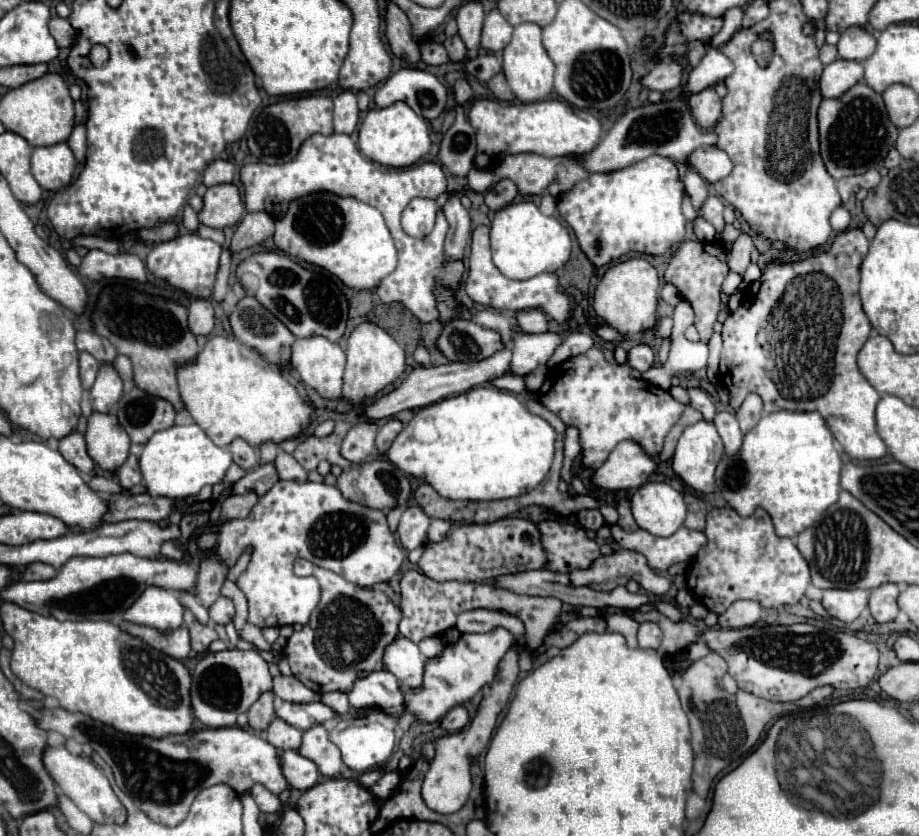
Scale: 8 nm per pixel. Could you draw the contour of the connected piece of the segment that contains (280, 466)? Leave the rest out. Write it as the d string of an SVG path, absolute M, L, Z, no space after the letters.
M280 451L280 453L278 453L278 457L274 459L274 465L276 465L276 469L278 469L280 479L292 479L292 481L298 481L298 483L308 481L308 479L306 479L308 473L304 471L304 467L302 467L292 455L288 455L286 451Z

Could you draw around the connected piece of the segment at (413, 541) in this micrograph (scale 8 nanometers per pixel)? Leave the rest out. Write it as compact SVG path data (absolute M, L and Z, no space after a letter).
M420 505L408 507L402 513L402 519L398 525L398 537L400 537L402 547L410 551L410 549L424 545L428 527L430 527L430 517L424 513L424 509Z

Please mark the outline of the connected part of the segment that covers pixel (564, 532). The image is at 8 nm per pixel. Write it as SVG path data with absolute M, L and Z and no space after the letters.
M542 521L536 527L548 559L544 569L548 571L570 573L578 567L586 569L596 557L600 557L598 543L576 523L562 525L558 521Z

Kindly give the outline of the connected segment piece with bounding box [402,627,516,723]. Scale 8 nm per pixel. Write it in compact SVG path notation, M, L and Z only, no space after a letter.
M496 627L488 633L470 633L470 635L462 635L456 643L452 645L446 645L442 649L442 653L438 657L430 657L426 659L426 667L424 667L424 683L418 691L408 691L408 689L402 689L402 695L404 695L404 711L414 715L420 723L434 723L434 721L440 721L454 705L462 705L466 701L470 701L484 685L492 683L494 681L494 675L496 675L496 665L500 663L500 659L504 657L504 653L510 649L510 645L516 643L516 637L512 633L508 633L508 629L504 627Z

